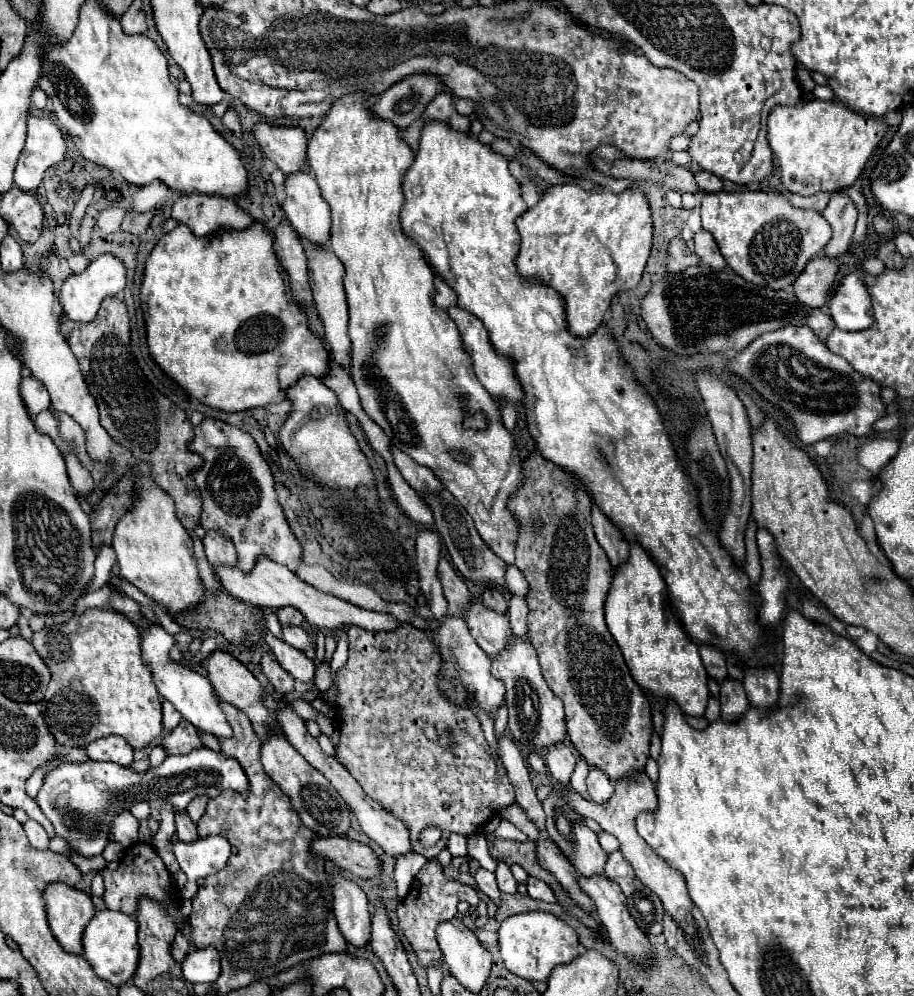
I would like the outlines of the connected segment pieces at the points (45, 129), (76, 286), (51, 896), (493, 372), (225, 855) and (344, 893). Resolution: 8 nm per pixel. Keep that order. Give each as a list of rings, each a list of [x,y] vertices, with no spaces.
[[[30,117],[26,147],[18,159],[14,183],[22,191],[36,191],[44,171],[66,159],[66,141],[58,125],[50,119]]]
[[[100,255],[98,259],[94,259],[84,273],[76,275],[76,277],[68,277],[60,289],[60,307],[62,313],[70,319],[70,321],[80,321],[80,323],[88,323],[96,317],[100,303],[110,297],[110,295],[118,295],[126,285],[126,267],[120,259],[112,257],[112,255]]]
[[[50,883],[44,897],[54,937],[66,951],[82,953],[82,933],[96,913],[92,899],[84,891],[62,883]]]
[[[450,307],[448,309],[448,315],[450,319],[456,323],[460,335],[462,335],[462,343],[464,343],[464,349],[470,353],[472,357],[472,365],[474,365],[474,371],[476,371],[476,377],[478,381],[484,385],[484,389],[494,397],[494,399],[506,399],[514,405],[518,405],[522,401],[522,389],[520,389],[520,383],[516,381],[516,375],[514,375],[514,363],[506,357],[500,357],[494,347],[490,345],[488,341],[488,331],[486,327],[482,325],[482,321],[478,317],[474,317],[472,313],[464,311],[464,309],[458,309],[458,307]]]
[[[210,835],[194,843],[172,843],[172,853],[186,873],[187,882],[180,891],[183,900],[192,900],[198,892],[196,879],[218,873],[226,867],[232,847],[222,835]]]
[[[332,877],[334,915],[344,939],[354,947],[366,947],[370,941],[370,909],[364,891],[348,879]]]

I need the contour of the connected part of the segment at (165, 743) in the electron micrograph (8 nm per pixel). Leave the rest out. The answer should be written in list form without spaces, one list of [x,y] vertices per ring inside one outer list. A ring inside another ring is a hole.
[[[182,719],[178,723],[176,729],[172,729],[160,743],[164,749],[198,749],[204,747],[198,731],[192,727],[192,723],[186,723],[186,719]]]

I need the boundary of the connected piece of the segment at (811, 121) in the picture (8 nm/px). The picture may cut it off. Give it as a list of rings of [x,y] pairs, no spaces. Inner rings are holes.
[[[804,101],[794,107],[774,107],[768,119],[768,141],[780,163],[782,185],[798,195],[840,191],[862,173],[868,157],[886,133],[882,117],[852,111],[842,101]]]

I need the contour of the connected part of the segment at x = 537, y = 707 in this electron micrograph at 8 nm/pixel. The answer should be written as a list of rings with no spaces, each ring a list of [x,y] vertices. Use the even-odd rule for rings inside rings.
[[[510,637],[510,649],[502,651],[492,661],[492,675],[500,679],[506,687],[506,705],[508,705],[508,729],[512,739],[526,747],[528,753],[536,753],[538,757],[546,757],[546,751],[562,743],[566,739],[566,721],[564,721],[564,707],[562,701],[550,691],[548,683],[544,681],[538,655],[530,643],[518,637]]]

